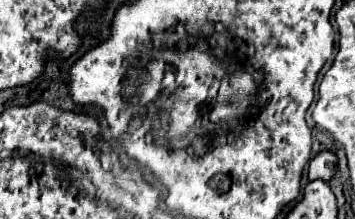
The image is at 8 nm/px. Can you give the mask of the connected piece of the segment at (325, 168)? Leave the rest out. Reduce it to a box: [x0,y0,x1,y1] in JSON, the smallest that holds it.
[310,151,336,181]

